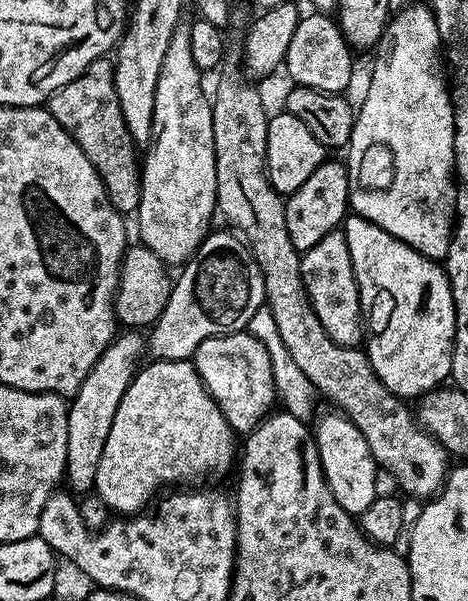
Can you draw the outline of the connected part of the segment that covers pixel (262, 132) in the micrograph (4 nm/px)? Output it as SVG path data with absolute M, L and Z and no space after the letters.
M229 46L224 52L224 62L218 68L220 80L216 83L216 95L211 96L212 116L214 117L214 157L216 158L216 206L219 214L242 236L252 251L254 261L258 261L258 269L262 269L264 281L264 302L274 313L274 321L278 324L278 333L282 336L282 345L294 357L294 365L306 373L306 377L321 396L325 395L333 403L335 410L347 415L348 420L358 425L358 433L366 437L366 445L370 445L370 453L374 457L377 468L390 470L397 478L399 490L408 497L431 497L444 485L450 470L450 456L444 446L433 435L429 435L420 426L413 408L400 396L390 393L386 385L374 373L367 354L360 347L343 347L328 336L322 329L322 321L318 321L318 313L314 313L314 305L304 288L302 269L300 268L301 252L297 251L294 241L290 241L290 233L286 233L286 202L270 185L268 180L268 120L262 109L257 84L242 74L242 51L239 46Z

